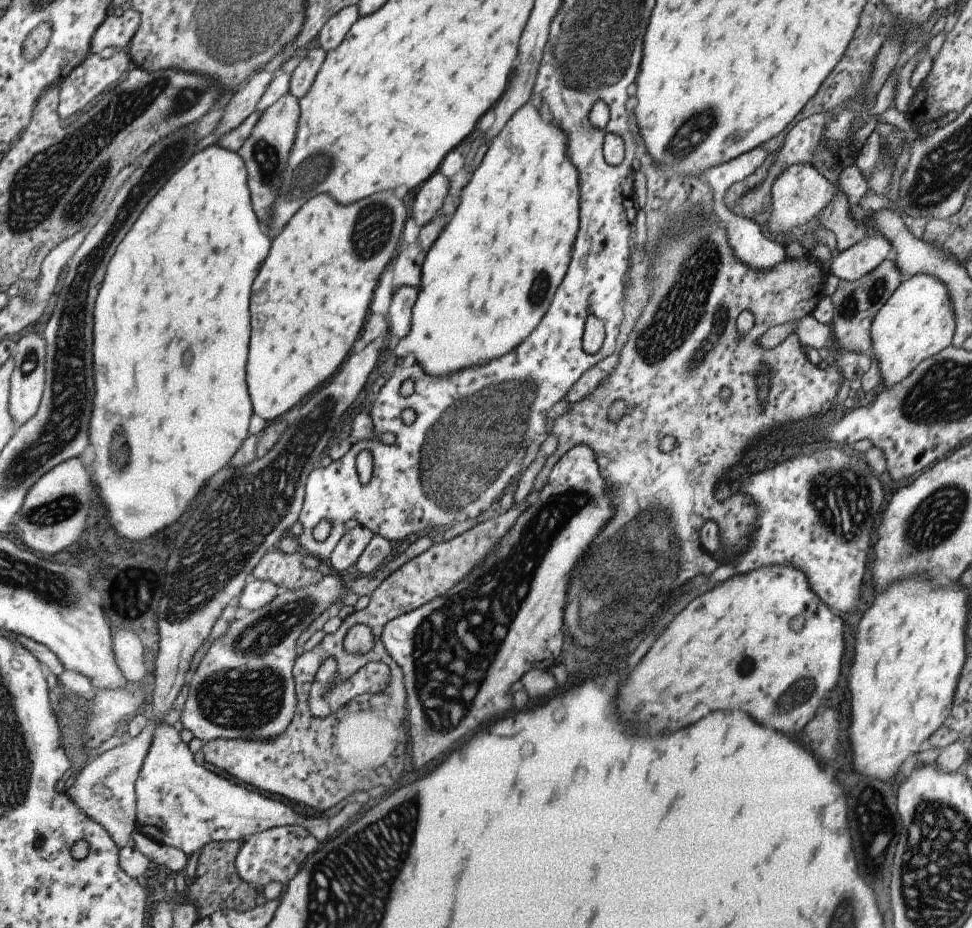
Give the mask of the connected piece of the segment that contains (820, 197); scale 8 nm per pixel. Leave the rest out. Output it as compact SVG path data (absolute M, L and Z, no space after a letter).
M794 164L786 168L784 172L780 172L780 176L772 184L772 212L766 218L769 230L773 234L788 234L794 228L804 226L814 216L819 216L834 200L834 196L840 192L838 188L839 186L829 182L816 168L806 164Z

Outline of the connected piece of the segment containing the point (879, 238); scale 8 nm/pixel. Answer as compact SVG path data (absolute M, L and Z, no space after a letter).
M882 235L867 236L833 257L834 262L830 264L829 272L838 276L841 281L853 281L874 270L880 262L891 255L890 240L886 240Z

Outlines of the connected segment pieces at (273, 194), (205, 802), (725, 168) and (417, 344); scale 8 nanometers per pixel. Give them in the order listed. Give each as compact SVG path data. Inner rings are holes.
M286 92L272 106L268 106L266 110L262 111L252 134L240 146L240 150L237 150L240 158L246 164L253 209L265 231L268 227L268 218L272 218L272 208L278 205L280 197L284 195L286 162L288 162L288 154L290 154L294 138L296 138L299 116L298 98L293 93Z
M160 722L154 730L152 746L135 784L135 830L190 856L211 842L245 839L284 825L300 825L304 828L322 826L330 820L327 813L300 815L302 813L286 801L248 789L196 764L194 754L190 752L188 744L181 740L178 730L166 722Z
M762 146L756 147L754 150L741 154L730 162L708 168L706 172L701 174L700 178L706 180L714 190L715 195L719 197L722 190L732 186L734 182L744 180L746 176L762 166L767 155L768 152Z
M523 104L518 112L508 119L506 126L498 132L498 136L492 140L486 156L482 162L472 173L470 182L466 184L460 196L460 204L456 207L455 213L451 216L447 226L442 229L438 238L434 241L428 254L426 254L421 274L421 283L418 288L418 298L411 309L411 328L408 336L400 339L396 348L393 349L393 354L399 360L406 358L410 353L413 354L415 362L422 366L422 370L426 374L430 374L434 378L448 378L450 374L458 374L460 370L470 368L496 360L514 350L516 346L522 344L534 330L551 305L554 293L560 286L562 279L566 276L570 261L572 260L573 246L576 240L579 224L579 174L576 167L566 150L568 150L568 138L562 132L562 128L554 121L546 122L542 120L540 111L532 104Z

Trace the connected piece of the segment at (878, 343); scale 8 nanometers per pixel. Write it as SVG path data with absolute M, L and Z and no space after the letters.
M927 274L903 280L871 324L871 352L885 386L896 386L908 378L920 362L951 346L955 328L956 318L944 282Z

